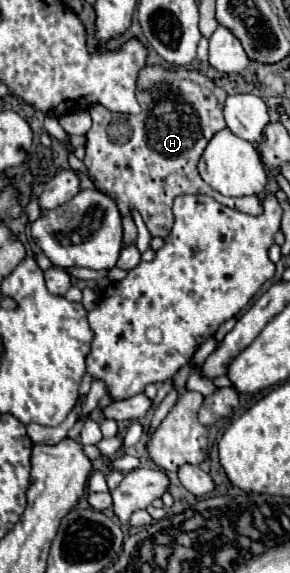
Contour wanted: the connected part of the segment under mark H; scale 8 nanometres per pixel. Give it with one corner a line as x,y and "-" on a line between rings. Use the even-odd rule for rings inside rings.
147,66
139,74
137,92
141,100
139,116
113,114
103,106
91,106
89,110
93,126
87,132
87,154
83,162
95,186
115,200
121,216
131,216
137,210
149,232
161,238
167,238
171,232
171,206
181,194
207,194
229,208
259,216
263,208
257,196
245,196
245,206
241,198
223,198
197,172
197,162
209,138
217,130
227,128
223,102
215,94
225,90
197,70

